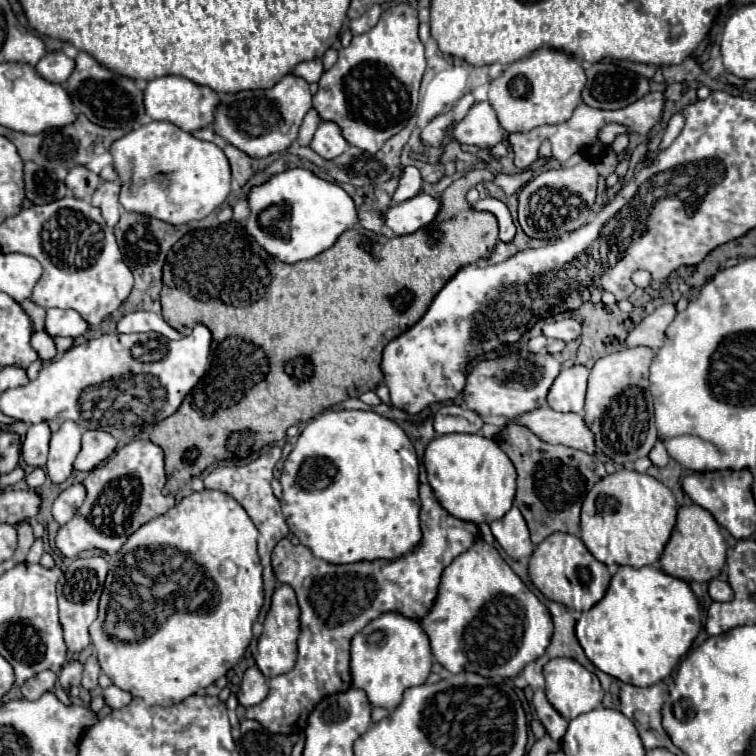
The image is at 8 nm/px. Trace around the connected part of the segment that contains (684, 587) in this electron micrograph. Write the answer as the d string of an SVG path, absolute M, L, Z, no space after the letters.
M619 566L615 576L611 578L603 600L597 602L591 610L583 612L575 626L577 639L587 658L601 672L633 686L653 686L671 676L673 668L691 648L691 642L697 638L699 630L701 630L701 606L691 586L685 580L665 574L661 568L655 566L643 566L643 568Z

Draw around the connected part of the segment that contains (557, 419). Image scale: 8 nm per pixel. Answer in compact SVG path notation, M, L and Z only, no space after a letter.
M547 406L521 414L515 424L529 428L547 444L563 444L587 454L595 454L591 430L587 430L581 414L559 414Z

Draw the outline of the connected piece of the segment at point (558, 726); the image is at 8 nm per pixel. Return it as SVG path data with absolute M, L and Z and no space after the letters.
M535 690L535 694L533 694L533 704L535 704L537 716L539 716L539 720L543 722L547 734L549 734L553 740L559 742L559 740L563 738L569 722L549 704L549 700L547 700L547 696L545 696L543 690Z

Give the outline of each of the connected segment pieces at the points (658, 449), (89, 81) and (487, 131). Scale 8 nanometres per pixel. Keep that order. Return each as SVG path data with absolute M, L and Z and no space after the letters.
M657 440L657 442L655 442L655 446L653 446L653 450L651 450L649 458L653 460L653 464L655 464L655 466L665 466L665 464L669 462L669 454L667 454L667 450L665 450L665 446L663 446L663 442L661 442L661 440Z
M79 52L75 58L75 70L65 82L65 92L73 102L77 114L87 116L93 124L103 128L123 128L133 130L143 124L143 92L135 86L131 78L123 78L95 62L87 52Z
M477 102L463 122L455 124L453 134L461 144L471 144L481 150L491 150L503 142L503 128L489 102Z

